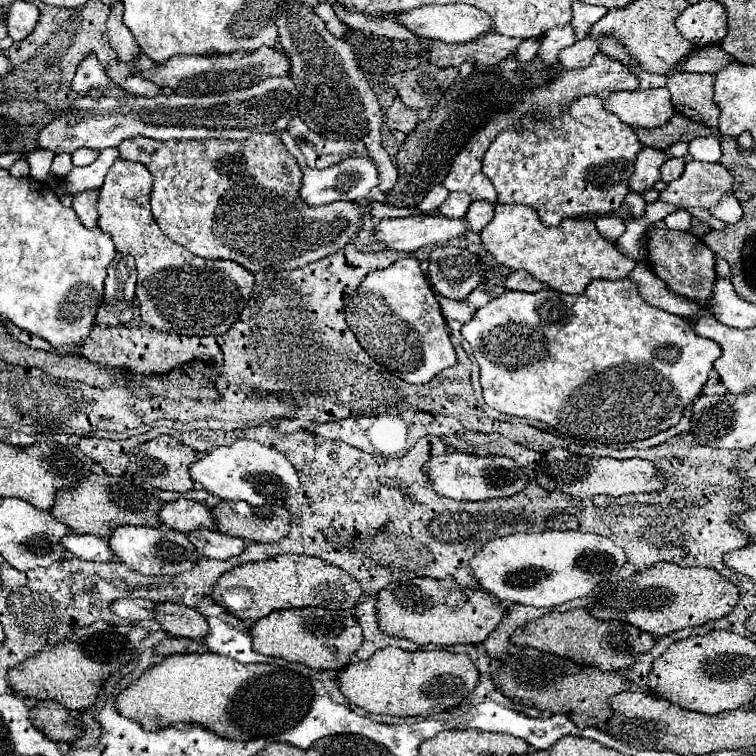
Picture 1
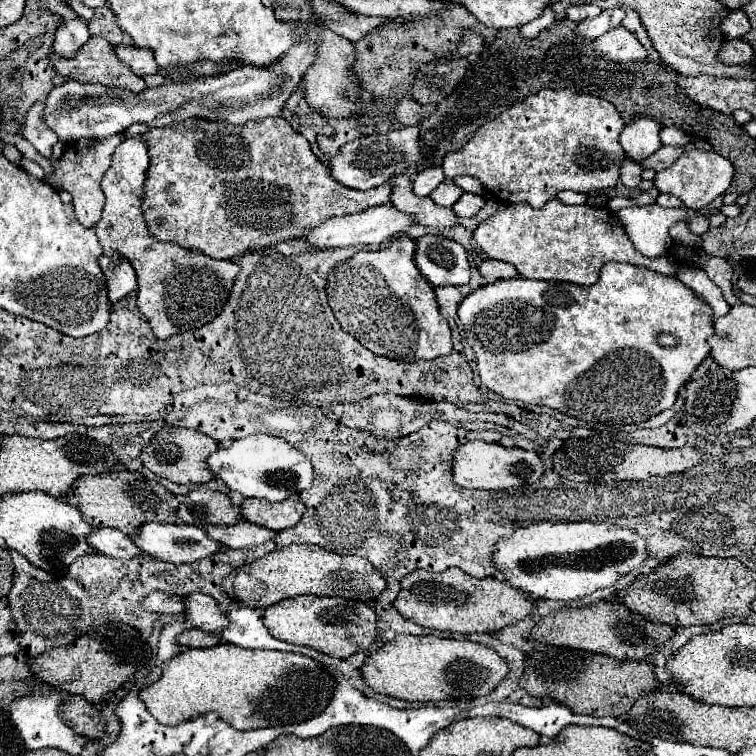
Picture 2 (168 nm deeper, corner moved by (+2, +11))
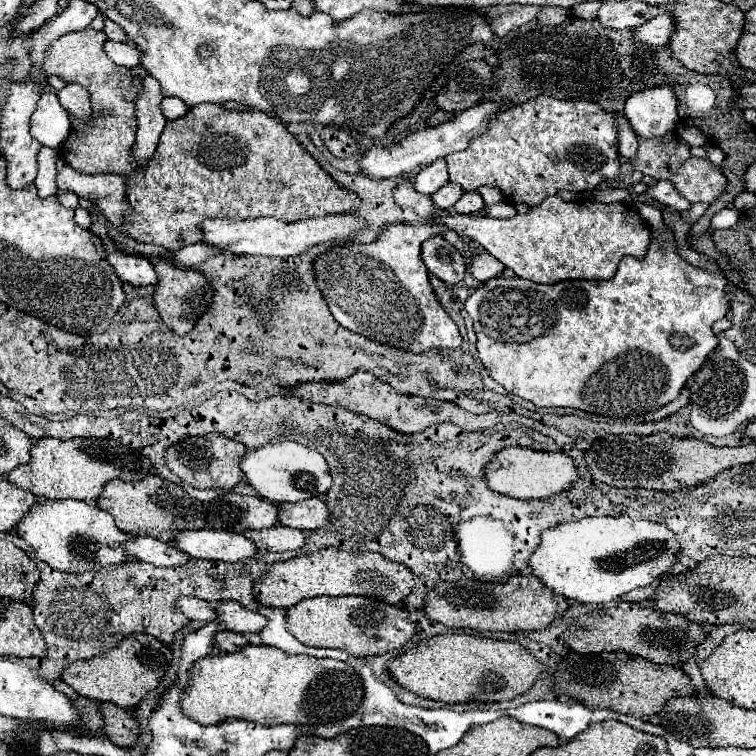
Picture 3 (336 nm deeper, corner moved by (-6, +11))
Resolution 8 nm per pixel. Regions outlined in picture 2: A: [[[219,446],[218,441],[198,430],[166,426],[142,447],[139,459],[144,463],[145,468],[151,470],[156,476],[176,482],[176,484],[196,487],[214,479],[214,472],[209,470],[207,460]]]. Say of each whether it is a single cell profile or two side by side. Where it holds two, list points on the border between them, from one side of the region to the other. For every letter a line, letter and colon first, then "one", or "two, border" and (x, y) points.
A: one

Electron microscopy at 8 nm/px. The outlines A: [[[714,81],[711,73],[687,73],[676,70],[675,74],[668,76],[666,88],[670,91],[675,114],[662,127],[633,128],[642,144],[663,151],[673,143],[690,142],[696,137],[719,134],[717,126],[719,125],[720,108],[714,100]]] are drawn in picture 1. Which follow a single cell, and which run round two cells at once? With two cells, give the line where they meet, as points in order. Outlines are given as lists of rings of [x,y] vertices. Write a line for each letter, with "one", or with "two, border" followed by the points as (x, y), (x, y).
A: two, border (675, 112), (677, 111), (687, 118), (707, 126), (716, 127)

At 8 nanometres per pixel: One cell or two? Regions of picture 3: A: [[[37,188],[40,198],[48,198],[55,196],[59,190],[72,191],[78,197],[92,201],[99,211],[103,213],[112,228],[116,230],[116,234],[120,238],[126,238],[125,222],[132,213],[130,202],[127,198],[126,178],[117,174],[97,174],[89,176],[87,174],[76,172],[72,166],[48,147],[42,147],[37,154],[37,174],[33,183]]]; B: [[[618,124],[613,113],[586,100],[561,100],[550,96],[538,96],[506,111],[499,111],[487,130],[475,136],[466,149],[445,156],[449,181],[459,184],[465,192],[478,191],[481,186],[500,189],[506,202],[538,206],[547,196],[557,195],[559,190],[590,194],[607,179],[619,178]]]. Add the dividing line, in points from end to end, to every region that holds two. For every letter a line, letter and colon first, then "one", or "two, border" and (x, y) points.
A: two, border (58, 154), (55, 159), (55, 169), (56, 184), (59, 189)
B: one

